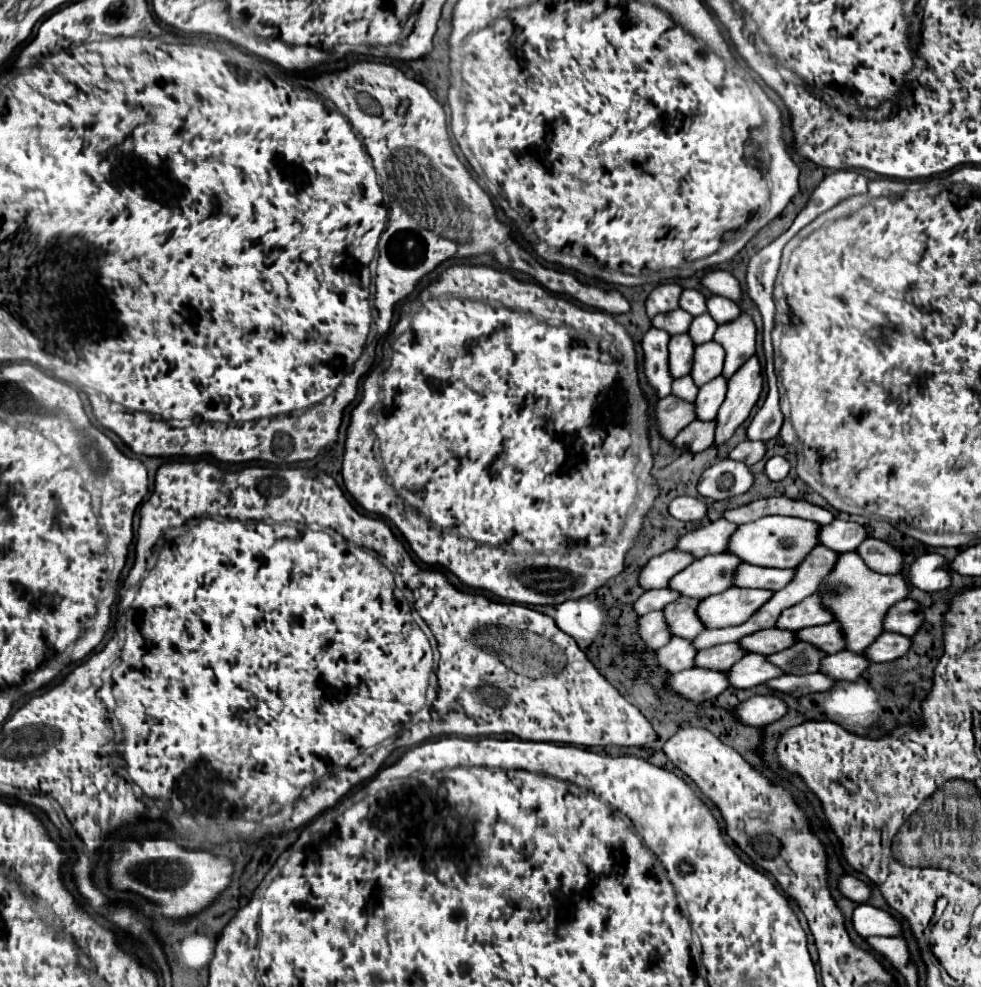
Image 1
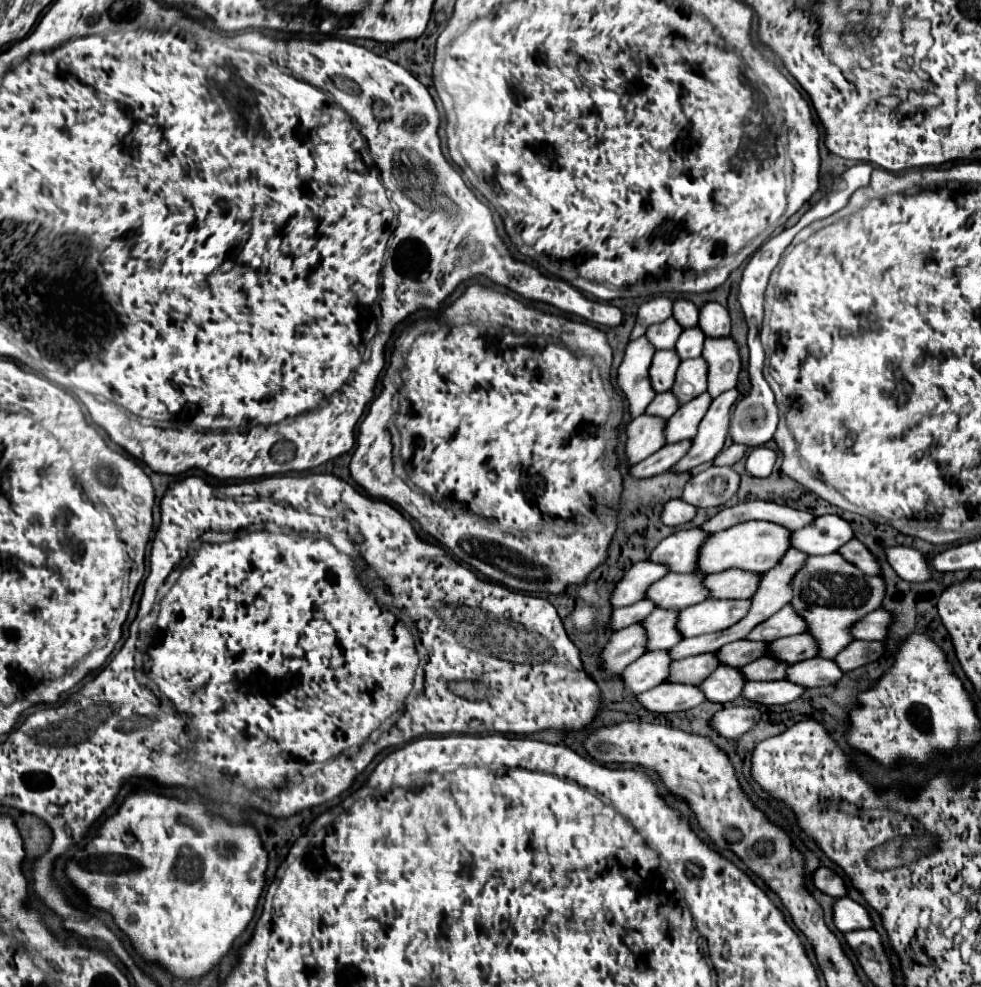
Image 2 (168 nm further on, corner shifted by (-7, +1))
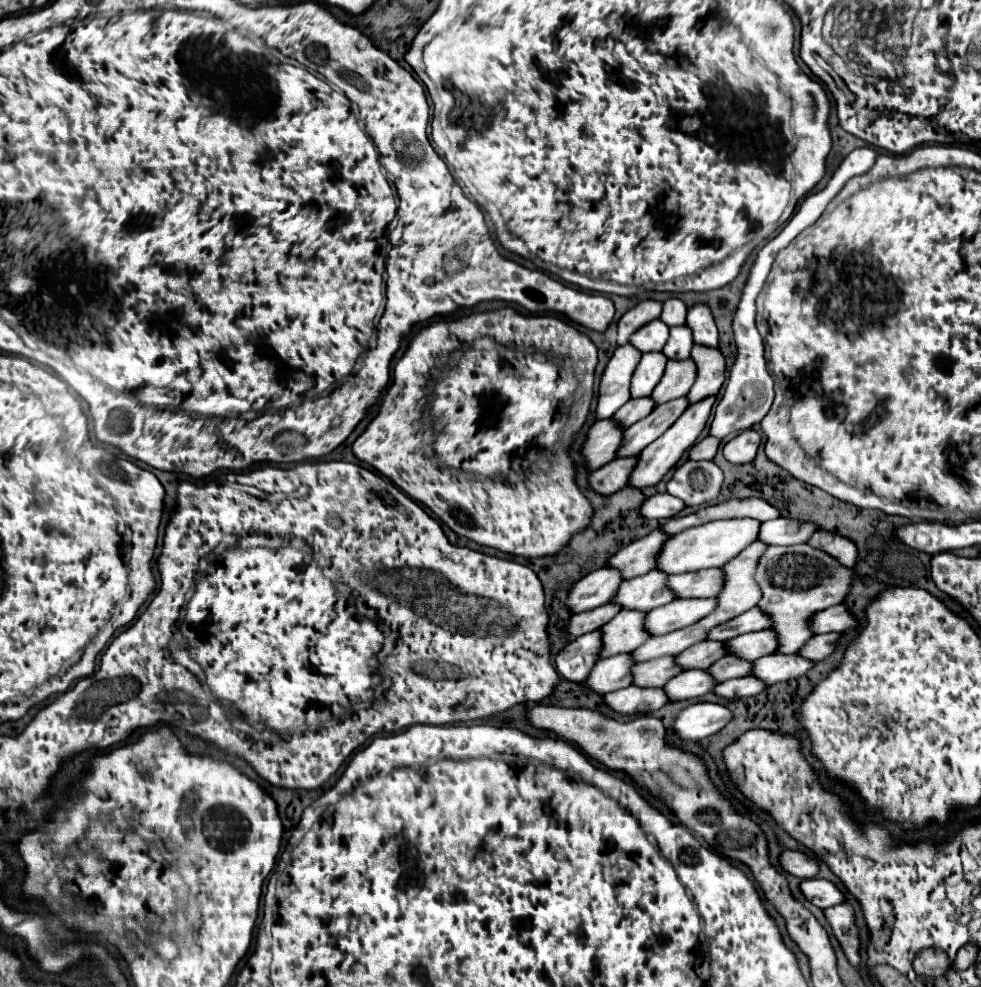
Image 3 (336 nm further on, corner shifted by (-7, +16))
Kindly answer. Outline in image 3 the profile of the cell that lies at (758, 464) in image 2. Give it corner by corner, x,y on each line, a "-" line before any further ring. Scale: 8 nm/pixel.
749,428
749,430
743,430
741,434
737,434
735,438
731,438
723,446
723,456
733,464
747,464
747,462
753,462
759,444
761,444
759,432

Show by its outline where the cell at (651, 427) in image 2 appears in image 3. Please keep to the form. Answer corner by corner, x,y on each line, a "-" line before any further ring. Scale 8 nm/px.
599,420
589,428
587,440
581,450
589,472
609,464
615,458
617,448
621,444
621,436
623,430
615,424
615,420

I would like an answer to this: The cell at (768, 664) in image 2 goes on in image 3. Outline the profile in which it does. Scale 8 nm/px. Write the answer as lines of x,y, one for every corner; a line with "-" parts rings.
723,656
721,660
713,662
707,672
711,674
711,678
721,684
725,680
731,680
731,678
741,678
741,676
747,676
749,674
749,668
751,664
745,664
745,660
733,660
733,656

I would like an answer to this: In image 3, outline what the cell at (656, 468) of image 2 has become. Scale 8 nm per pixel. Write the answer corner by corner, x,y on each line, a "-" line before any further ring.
615,458
613,462
605,464
603,468
595,470
589,476
591,488
601,496
611,496
627,484
627,478
635,466
637,458

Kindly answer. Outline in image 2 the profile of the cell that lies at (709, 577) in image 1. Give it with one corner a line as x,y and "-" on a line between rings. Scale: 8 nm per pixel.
669,573
665,579
653,583
647,591
647,599
653,599
663,609
685,609
689,605
701,603
709,597
709,589
703,585
705,573

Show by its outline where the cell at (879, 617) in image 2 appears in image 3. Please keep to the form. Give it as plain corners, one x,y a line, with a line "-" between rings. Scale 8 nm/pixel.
837,604
831,608
825,608
809,618
809,630
813,634
827,634
827,632
843,632
849,628
855,628
857,622
849,614
845,604

